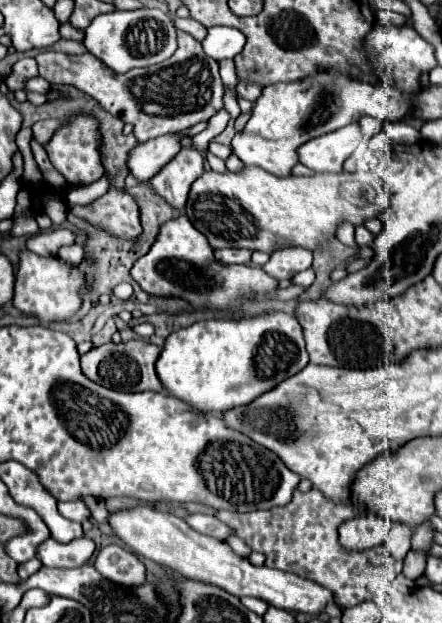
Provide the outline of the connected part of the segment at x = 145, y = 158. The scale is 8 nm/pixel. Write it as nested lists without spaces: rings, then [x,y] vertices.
[[[166,134],[150,142],[138,144],[128,156],[128,170],[138,180],[150,180],[162,166],[166,166],[182,150],[180,142],[182,136]]]

